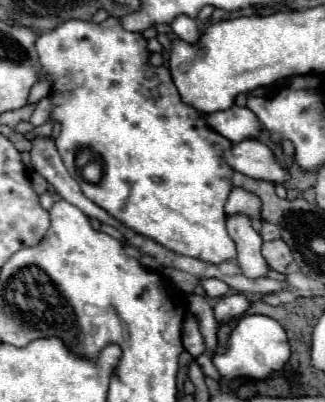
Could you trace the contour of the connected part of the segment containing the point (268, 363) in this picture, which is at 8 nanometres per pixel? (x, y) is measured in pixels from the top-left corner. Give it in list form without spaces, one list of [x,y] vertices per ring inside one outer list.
[[[246,315],[234,327],[228,351],[224,355],[216,355],[212,361],[220,371],[222,379],[230,381],[232,377],[242,377],[242,375],[252,379],[266,379],[272,371],[282,369],[282,365],[288,359],[290,359],[290,345],[282,325],[266,315]]]

